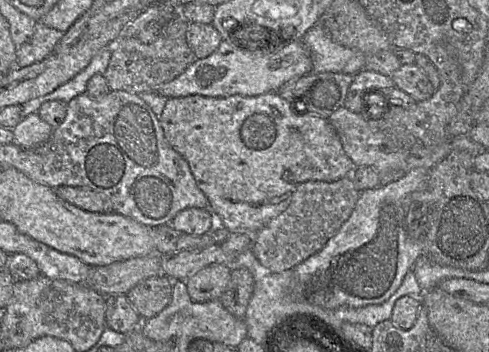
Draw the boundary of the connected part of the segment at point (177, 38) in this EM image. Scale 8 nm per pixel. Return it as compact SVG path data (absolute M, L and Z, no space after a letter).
M177 17L162 26L157 38L150 44L144 44L137 37L118 39L110 48L111 57L104 78L111 91L126 91L132 94L156 92L156 89L172 81L197 60L186 42L189 22Z

